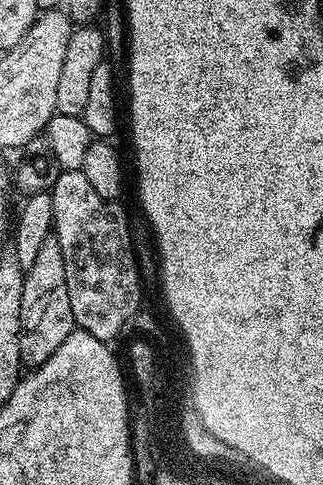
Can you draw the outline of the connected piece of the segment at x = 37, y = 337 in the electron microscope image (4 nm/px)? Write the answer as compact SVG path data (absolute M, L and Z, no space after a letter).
M51 235L44 238L39 253L36 254L36 262L32 262L30 268L25 269L24 294L20 298L20 354L22 363L26 366L37 366L48 362L56 349L68 338L68 334L75 331L76 325L72 318L72 302L68 302L68 278L64 274L64 250L60 250L60 242L57 236Z

